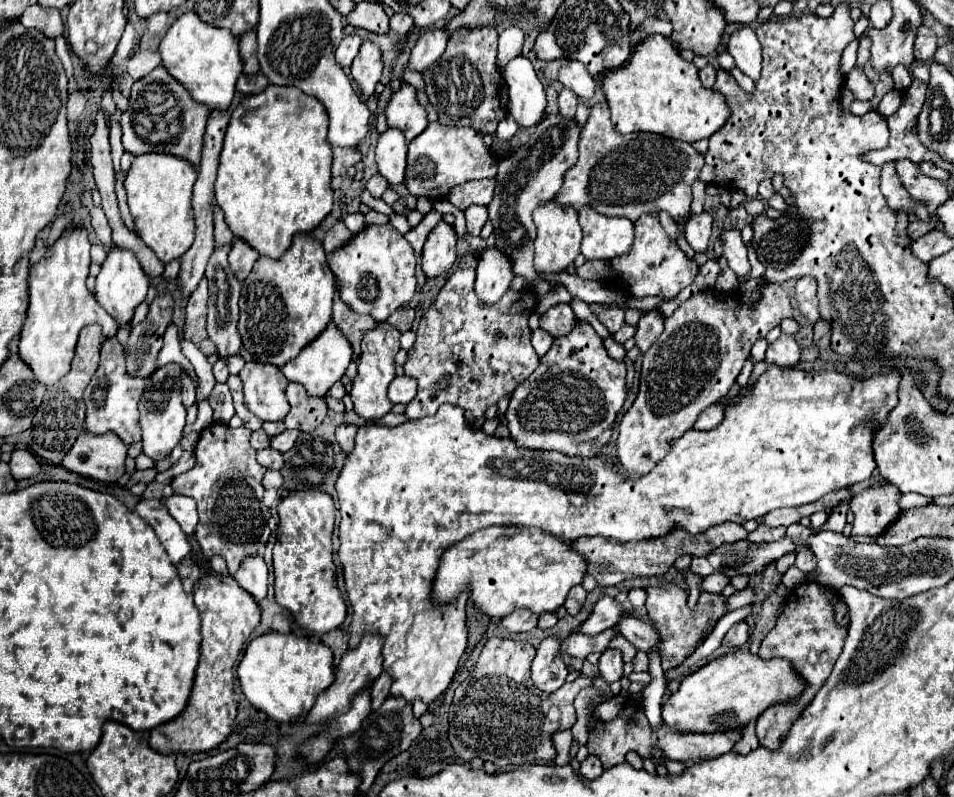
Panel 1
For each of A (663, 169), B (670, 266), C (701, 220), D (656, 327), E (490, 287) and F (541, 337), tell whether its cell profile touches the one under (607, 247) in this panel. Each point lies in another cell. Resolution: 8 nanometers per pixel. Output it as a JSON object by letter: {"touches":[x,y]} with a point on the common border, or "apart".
{"A":{"touches":[604,214]},"B":{"touches":[631,245]},"C":"apart","D":"apart","E":"apart","F":"apart"}

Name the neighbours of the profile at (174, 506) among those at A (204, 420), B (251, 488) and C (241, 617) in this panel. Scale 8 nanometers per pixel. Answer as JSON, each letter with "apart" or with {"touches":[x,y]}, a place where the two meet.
{"A":"apart","B":{"touches":[196,507]},"C":"apart"}

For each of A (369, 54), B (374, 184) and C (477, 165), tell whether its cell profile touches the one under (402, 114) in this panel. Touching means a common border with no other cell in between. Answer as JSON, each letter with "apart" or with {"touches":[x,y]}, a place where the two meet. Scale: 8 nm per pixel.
{"A":"apart","B":"apart","C":{"touches":[419,133]}}

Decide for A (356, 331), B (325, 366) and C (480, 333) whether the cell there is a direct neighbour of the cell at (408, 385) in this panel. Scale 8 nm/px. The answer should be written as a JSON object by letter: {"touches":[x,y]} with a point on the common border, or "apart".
{"A":"apart","B":"apart","C":{"touches":[416,385]}}

